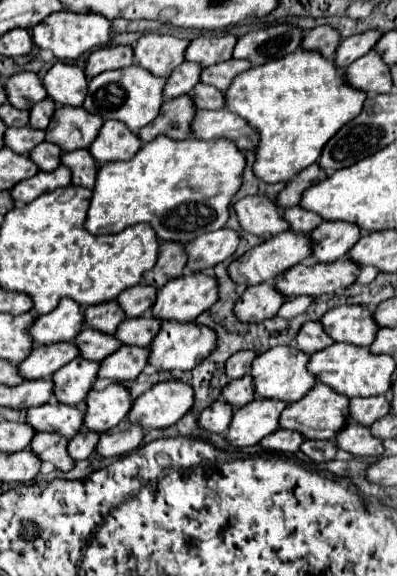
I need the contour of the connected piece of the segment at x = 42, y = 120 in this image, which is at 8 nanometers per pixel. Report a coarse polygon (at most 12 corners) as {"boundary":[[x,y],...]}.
{"boundary":[[44,99],[30,109],[30,125],[46,129],[56,111],[52,99]]}

